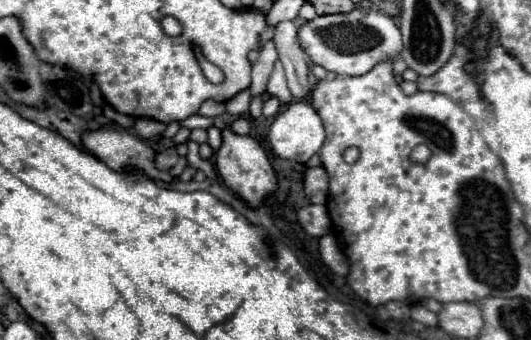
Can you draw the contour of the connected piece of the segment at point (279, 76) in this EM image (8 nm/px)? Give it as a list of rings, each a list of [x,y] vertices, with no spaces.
[[[275,62],[275,68],[271,72],[271,78],[269,78],[269,84],[267,84],[267,92],[273,94],[275,98],[279,98],[279,102],[285,106],[293,100],[289,88],[287,88],[287,82],[285,82],[285,72],[283,72],[283,66],[279,62]]]

